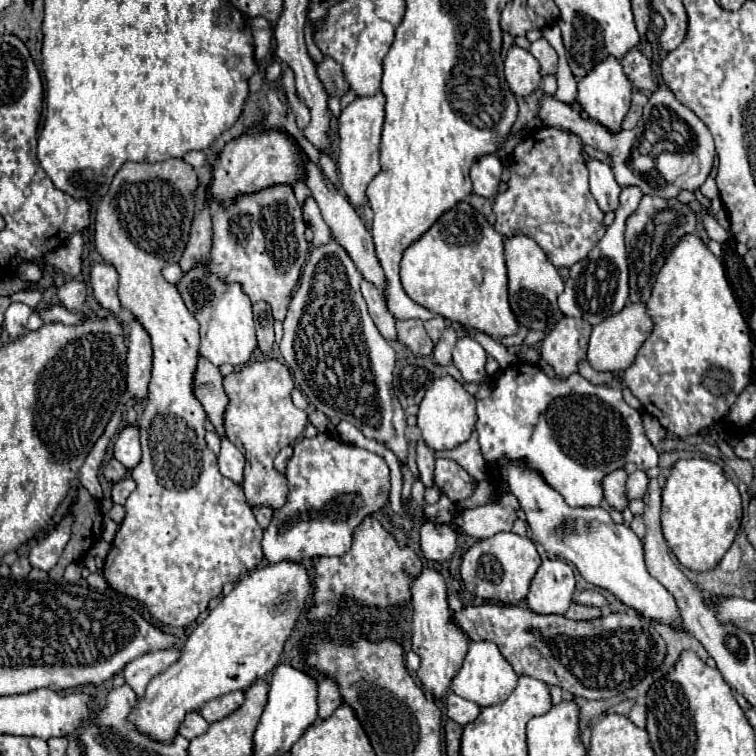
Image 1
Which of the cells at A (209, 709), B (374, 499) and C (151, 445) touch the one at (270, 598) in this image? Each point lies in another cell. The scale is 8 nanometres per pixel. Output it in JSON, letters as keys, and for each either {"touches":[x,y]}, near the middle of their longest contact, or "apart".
{"A":{"touches":[219,696]},"B":{"touches":[285,559]},"C":{"touches":[247,572]}}

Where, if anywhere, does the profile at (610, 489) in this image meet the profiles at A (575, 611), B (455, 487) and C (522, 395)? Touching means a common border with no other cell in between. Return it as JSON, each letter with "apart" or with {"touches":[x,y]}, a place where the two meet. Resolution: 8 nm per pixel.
{"A":"apart","B":"apart","C":{"touches":[603,478]}}

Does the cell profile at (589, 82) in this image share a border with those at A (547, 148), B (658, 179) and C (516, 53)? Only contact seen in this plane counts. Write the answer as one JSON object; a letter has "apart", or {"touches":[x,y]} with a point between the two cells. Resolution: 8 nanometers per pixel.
{"A":"apart","B":{"touches":[604,127]},"C":"apart"}

